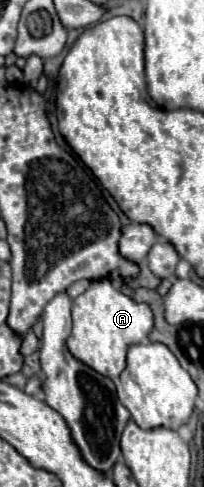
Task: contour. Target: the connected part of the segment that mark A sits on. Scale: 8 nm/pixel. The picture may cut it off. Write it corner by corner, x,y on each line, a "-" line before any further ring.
107,278
93,280
91,286
73,300
73,330
69,334
69,352
107,378
117,378
125,368
129,344
147,342
153,330
153,312
149,304
135,302
121,290
113,288

